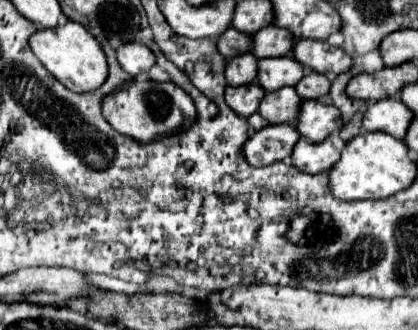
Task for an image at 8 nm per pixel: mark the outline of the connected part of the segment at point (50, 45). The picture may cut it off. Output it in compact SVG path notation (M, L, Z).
M68 20L68 22L58 24L56 28L38 30L30 38L30 46L32 46L32 52L46 66L46 70L72 92L80 92L80 94L92 92L92 90L100 88L104 84L104 80L108 78L108 62L106 62L106 54L104 54L102 46L78 22Z

